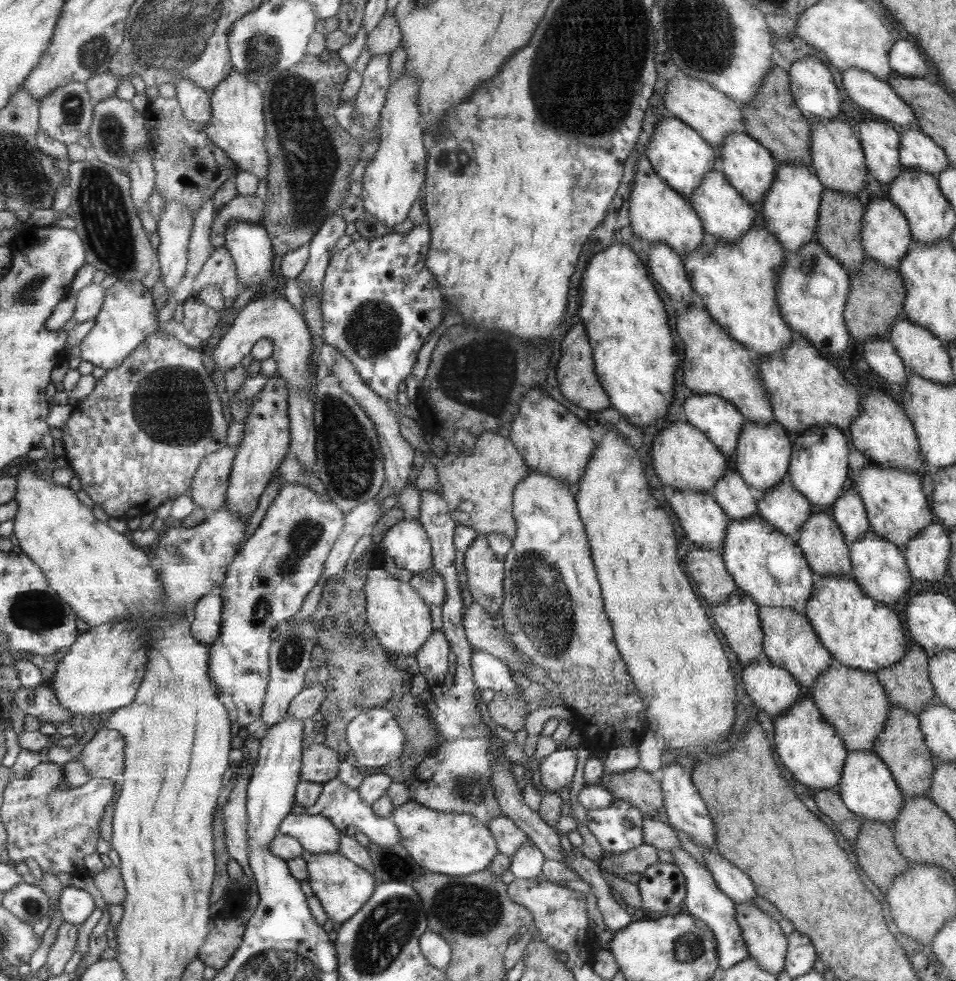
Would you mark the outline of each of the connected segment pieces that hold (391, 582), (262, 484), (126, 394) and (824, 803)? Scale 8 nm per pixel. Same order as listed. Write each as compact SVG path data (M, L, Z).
M372 568L368 572L368 579L364 588L367 598L368 625L375 631L381 640L381 645L394 656L417 655L425 646L433 634L433 620L431 620L431 608L426 600L414 590L410 583L401 582L397 576L383 569Z
M279 374L270 377L257 395L258 399L245 418L245 438L238 447L231 473L228 500L225 504L227 510L231 510L237 518L243 520L247 520L259 508L259 498L263 496L284 458L290 452L292 441L288 382Z
M153 333L125 359L120 367L106 371L106 375L96 381L95 388L89 392L88 396L81 403L73 406L69 419L61 428L63 434L61 440L64 443L67 460L80 479L81 489L95 505L105 510L112 518L128 517L133 519L153 513L165 502L175 502L181 495L189 492L203 458L228 445L229 427L230 422L227 422L223 416L223 402L221 402L221 396L217 394L217 384L215 384L213 376L209 374L209 370L203 366L203 354L189 348L175 336Z
M831 789L817 790L814 796L819 812L825 814L835 824L835 828L845 836L845 840L852 844L860 833L861 819L853 814L844 805L840 795Z

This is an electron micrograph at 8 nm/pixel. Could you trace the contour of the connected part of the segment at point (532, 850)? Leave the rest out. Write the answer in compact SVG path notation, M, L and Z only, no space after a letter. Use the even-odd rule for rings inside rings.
M531 840L512 856L510 871L517 879L531 880L543 874L545 853Z

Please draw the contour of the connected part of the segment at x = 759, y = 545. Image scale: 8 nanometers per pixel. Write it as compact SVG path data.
M757 514L741 521L728 520L722 549L724 566L736 588L745 591L757 606L791 608L805 616L805 607L815 588L815 575L803 551Z

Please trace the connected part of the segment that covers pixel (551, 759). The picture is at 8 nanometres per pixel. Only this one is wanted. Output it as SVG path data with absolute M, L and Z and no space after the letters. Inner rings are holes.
M559 748L540 764L542 785L549 792L560 792L561 788L571 788L571 778L575 768L575 753L568 748Z

